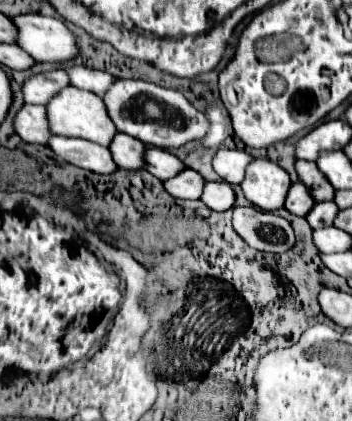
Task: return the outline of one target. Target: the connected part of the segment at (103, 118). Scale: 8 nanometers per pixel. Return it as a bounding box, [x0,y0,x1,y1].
[45,85,117,147]

